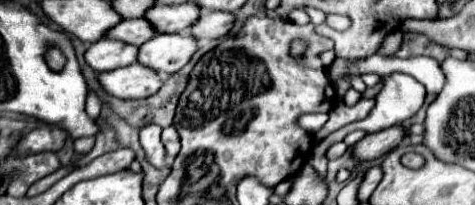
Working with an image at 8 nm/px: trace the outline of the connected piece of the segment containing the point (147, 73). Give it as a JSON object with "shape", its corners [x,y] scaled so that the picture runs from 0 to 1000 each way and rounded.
{"shape":[[[297,307],[208,356],[208,395],[229,463],[251,483],[301,483],[331,454],[331,434],[343,415],[343,385],[331,366],[331,346]]]}

